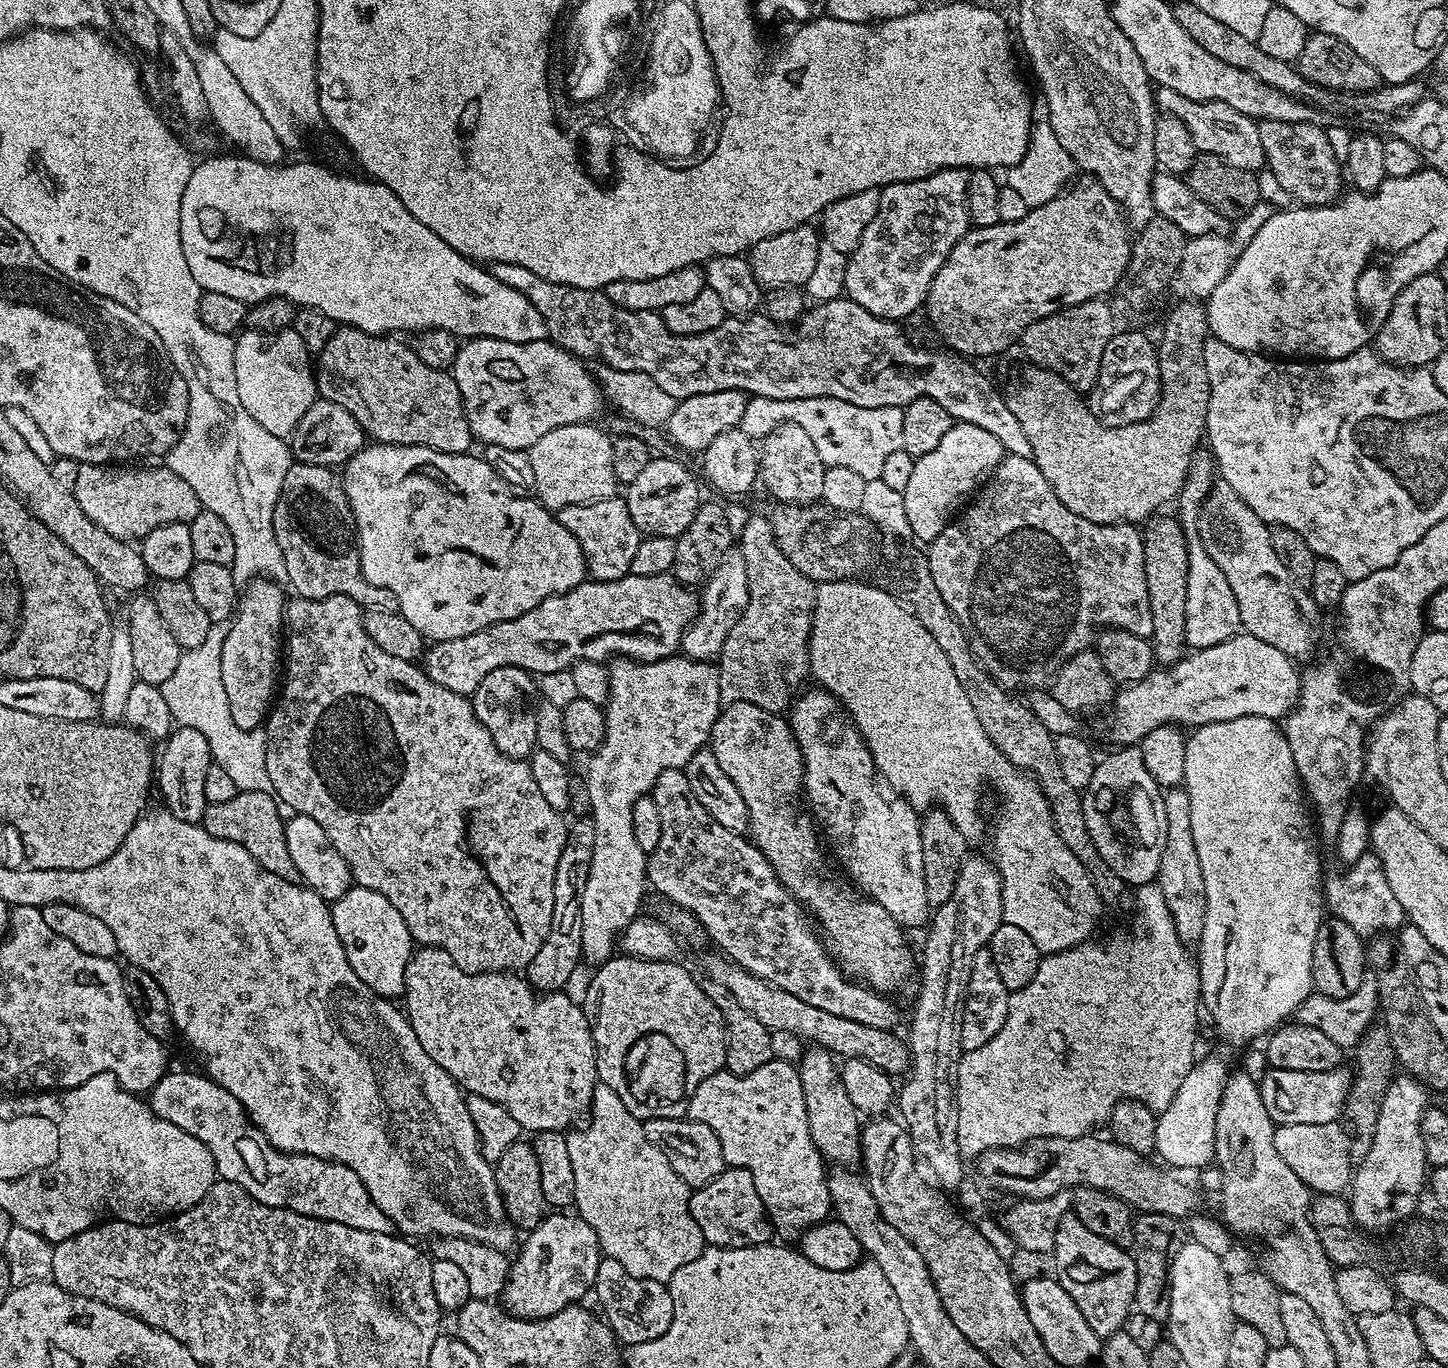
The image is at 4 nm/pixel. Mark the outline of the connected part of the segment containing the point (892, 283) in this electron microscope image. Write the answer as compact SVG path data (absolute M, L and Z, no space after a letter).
M944 168L926 178L884 185L880 189L878 214L874 214L870 226L866 226L856 249L847 253L844 296L870 310L870 314L886 320L904 322L907 316L919 313L928 296L930 282L934 282L934 274L938 274L950 250L954 250L970 227L966 210L967 185L968 172L963 168Z

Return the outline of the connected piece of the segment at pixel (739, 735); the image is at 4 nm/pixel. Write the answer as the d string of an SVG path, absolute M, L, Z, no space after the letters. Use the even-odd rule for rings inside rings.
M750 702L724 704L712 727L710 747L714 758L718 758L718 766L722 766L726 778L730 778L734 786L738 786L738 794L742 794L742 802L746 802L748 832L752 843L770 862L774 874L786 886L788 893L814 921L825 948L840 965L841 972L859 983L875 988L881 994L892 994L895 988L902 987L911 976L913 979L918 960L914 952L912 956L907 942L904 941L905 929L898 922L894 922L894 918L890 918L890 914L886 914L886 910L878 906L878 902L865 896L847 876L837 871L831 863L828 865L824 861L817 825L809 809L802 806L804 759L796 735L792 733L791 723L781 713L762 710L762 706L754 706Z

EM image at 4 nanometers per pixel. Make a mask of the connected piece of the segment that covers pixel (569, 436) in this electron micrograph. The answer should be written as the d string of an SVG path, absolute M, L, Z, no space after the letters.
M595 423L567 424L542 434L534 446L527 449L534 469L534 496L545 508L559 510L571 504L592 504L595 500L611 500L617 495L618 481L614 474L613 437L603 427L595 428Z

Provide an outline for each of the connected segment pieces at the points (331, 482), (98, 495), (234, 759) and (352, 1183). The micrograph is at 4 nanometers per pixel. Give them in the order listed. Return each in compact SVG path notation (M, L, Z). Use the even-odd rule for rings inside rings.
M293 463L286 470L286 482L282 482L282 494L274 506L274 534L284 555L284 573L292 583L297 597L305 600L321 600L331 596L349 596L361 609L374 612L397 611L396 599L390 590L374 586L360 569L360 549L350 527L352 511L344 493L343 479L333 469L313 464Z
M115 463L82 464L78 470L78 482L74 484L72 495L78 506L106 534L129 542L139 542L150 530L167 524L192 523L202 511L198 494L178 478L167 466L160 468L140 468L144 466L117 466Z
M213 622L210 634L206 634L206 642L202 646L181 651L178 667L166 682L159 685L162 698L166 698L166 706L170 706L173 721L182 727L193 727L206 738L210 744L210 754L214 763L222 766L222 770L230 773L234 786L241 792L266 792L271 789L272 779L266 770L267 735L260 728L240 728L230 714L230 702L226 700L226 686L222 686L222 642L226 642L228 624Z
M165 1071L164 1077L154 1085L150 1093L152 1109L158 1116L174 1122L178 1130L186 1130L186 1134L194 1134L210 1150L216 1163L216 1174L221 1181L229 1180L242 1188L246 1195L254 1197L271 1208L285 1208L298 1214L313 1216L319 1220L342 1222L358 1230L371 1232L393 1231L391 1222L378 1210L376 1203L370 1198L366 1186L350 1166L339 1164L336 1160L323 1160L317 1156L303 1156L297 1152L280 1152L261 1134L260 1129L251 1123L238 1098L230 1094L222 1086L218 1086L203 1071L172 1072Z

